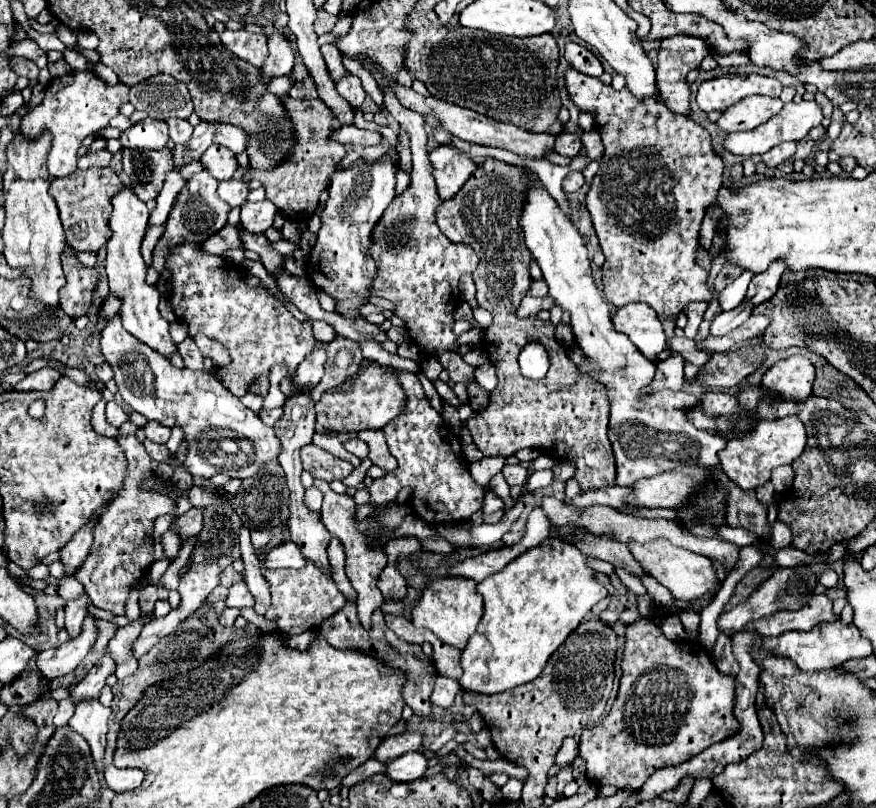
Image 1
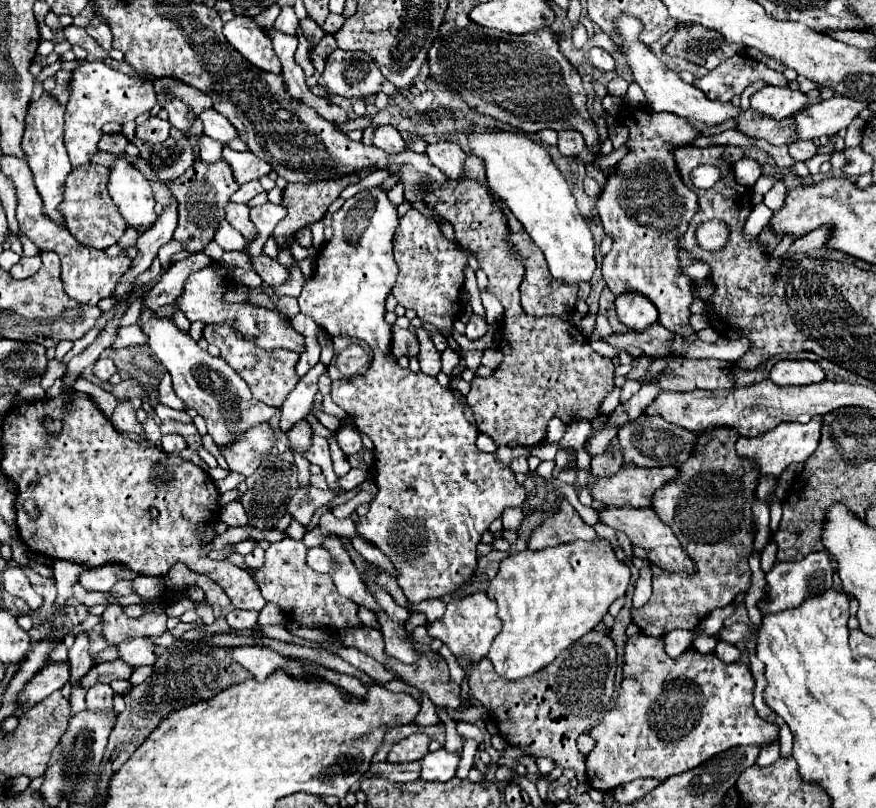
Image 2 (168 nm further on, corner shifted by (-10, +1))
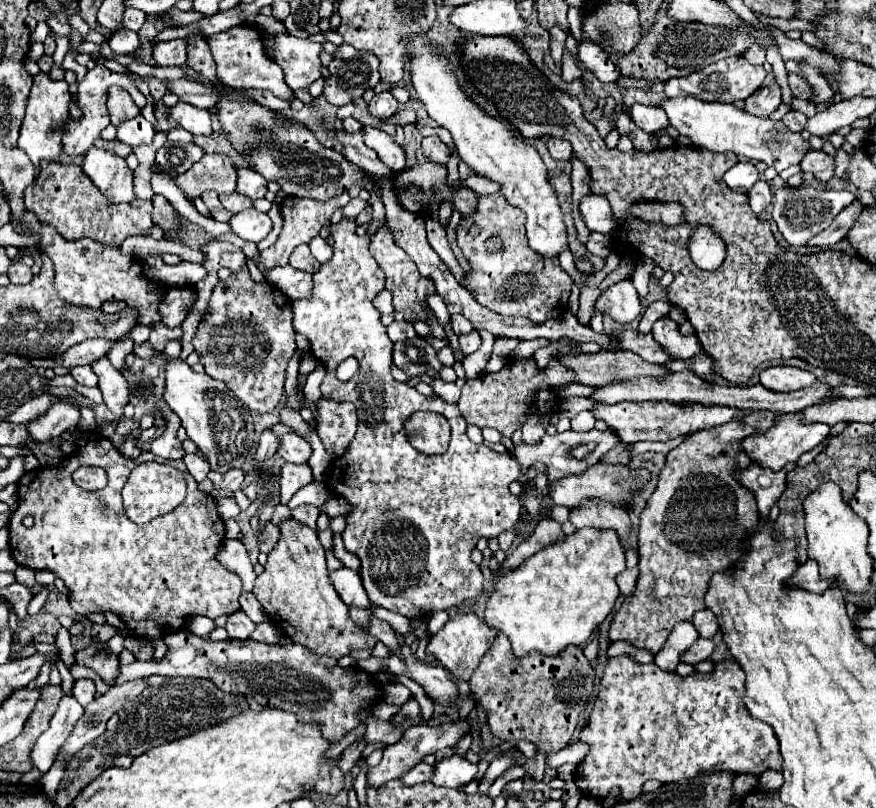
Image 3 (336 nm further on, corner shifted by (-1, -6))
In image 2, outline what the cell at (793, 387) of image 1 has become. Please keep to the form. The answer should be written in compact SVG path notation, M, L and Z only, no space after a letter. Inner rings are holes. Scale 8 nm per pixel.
M782 359L772 367L770 379L776 385L810 385L824 381L824 369L816 361Z

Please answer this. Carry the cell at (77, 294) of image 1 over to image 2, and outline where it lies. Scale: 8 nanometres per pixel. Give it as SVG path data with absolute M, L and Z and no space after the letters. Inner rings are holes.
M2 155L2 173L8 175L18 191L18 209L16 209L16 217L20 223L20 231L30 237L42 251L54 251L58 253L60 261L62 261L62 281L66 287L66 293L76 299L78 303L86 303L86 305L96 305L100 299L106 299L114 293L116 283L120 281L122 273L128 271L130 261L126 259L124 253L120 253L118 257L110 259L104 255L104 251L92 249L92 247L84 247L82 243L78 243L70 231L66 231L66 227L56 227L46 215L42 215L42 203L40 203L40 195L36 191L36 187L32 187L32 173L28 171L28 165L24 163L24 159L14 157L14 155Z

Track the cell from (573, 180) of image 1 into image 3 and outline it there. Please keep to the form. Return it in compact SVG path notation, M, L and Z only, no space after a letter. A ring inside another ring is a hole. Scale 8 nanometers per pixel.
M589 194L587 198L583 198L579 208L581 208L581 216L583 216L587 228L591 228L593 232L601 232L605 236L613 236L615 234L619 222L615 220L607 198Z

